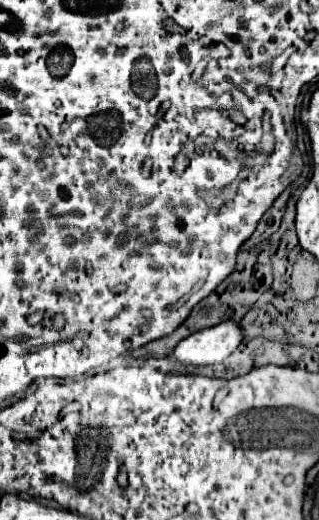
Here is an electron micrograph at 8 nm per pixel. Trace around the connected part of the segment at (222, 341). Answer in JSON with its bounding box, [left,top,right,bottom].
[173,323,243,365]

